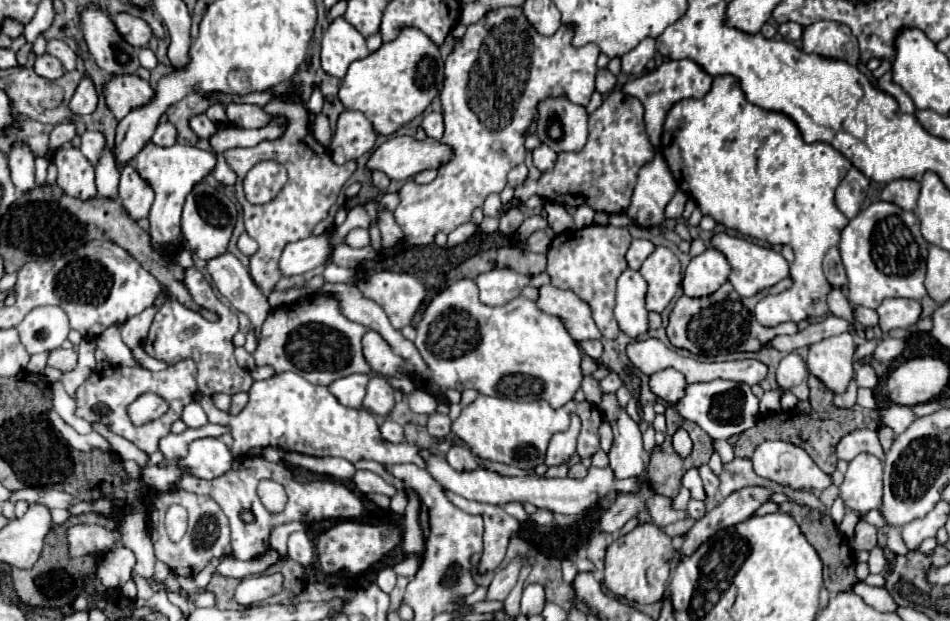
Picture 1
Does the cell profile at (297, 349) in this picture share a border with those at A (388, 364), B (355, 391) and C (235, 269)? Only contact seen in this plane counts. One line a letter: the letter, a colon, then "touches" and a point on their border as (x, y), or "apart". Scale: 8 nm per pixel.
A: touches (362, 350)
B: touches (348, 375)
C: touches (263, 322)

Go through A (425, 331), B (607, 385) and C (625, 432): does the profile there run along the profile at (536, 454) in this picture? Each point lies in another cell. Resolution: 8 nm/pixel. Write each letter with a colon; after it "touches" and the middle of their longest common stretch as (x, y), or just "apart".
A: touches (526, 401)
B: apart
C: touches (599, 411)

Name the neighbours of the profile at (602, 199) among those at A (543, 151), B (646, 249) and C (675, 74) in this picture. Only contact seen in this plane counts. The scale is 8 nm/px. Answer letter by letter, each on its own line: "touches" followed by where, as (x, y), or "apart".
A: touches (553, 166)
B: apart
C: touches (644, 112)

